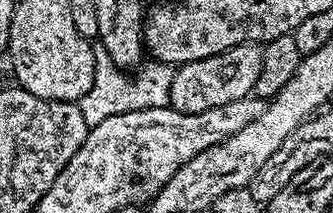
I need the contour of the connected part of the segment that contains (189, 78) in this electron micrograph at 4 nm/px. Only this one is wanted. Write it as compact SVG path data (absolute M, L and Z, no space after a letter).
M248 43L178 66L173 75L170 108L178 113L200 113L221 107L221 103L233 103L233 99L252 96L257 75L261 73L262 54L258 44Z

